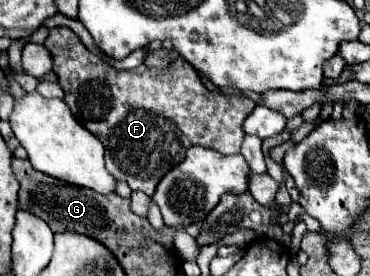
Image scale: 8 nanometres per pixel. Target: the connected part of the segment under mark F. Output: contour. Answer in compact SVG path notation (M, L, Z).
M64 26L52 28L48 32L48 38L44 40L44 46L48 46L48 52L52 56L52 70L58 74L66 106L82 126L86 126L102 140L106 148L108 172L116 180L126 182L132 190L140 190L152 196L162 176L168 174L168 170L172 170L176 164L180 164L186 156L186 150L192 146L214 148L222 154L240 152L244 140L242 122L254 110L254 100L246 96L226 96L218 92L214 94L202 84L196 70L190 70L190 66L184 64L184 58L176 58L176 62L170 62L166 68L160 70L146 66L138 66L134 70L116 70L104 64L102 58L92 54L80 42L80 38Z

